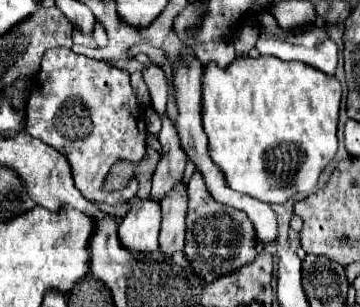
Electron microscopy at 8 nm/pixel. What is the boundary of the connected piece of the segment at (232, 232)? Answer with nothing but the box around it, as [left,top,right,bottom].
[185,171,255,283]

